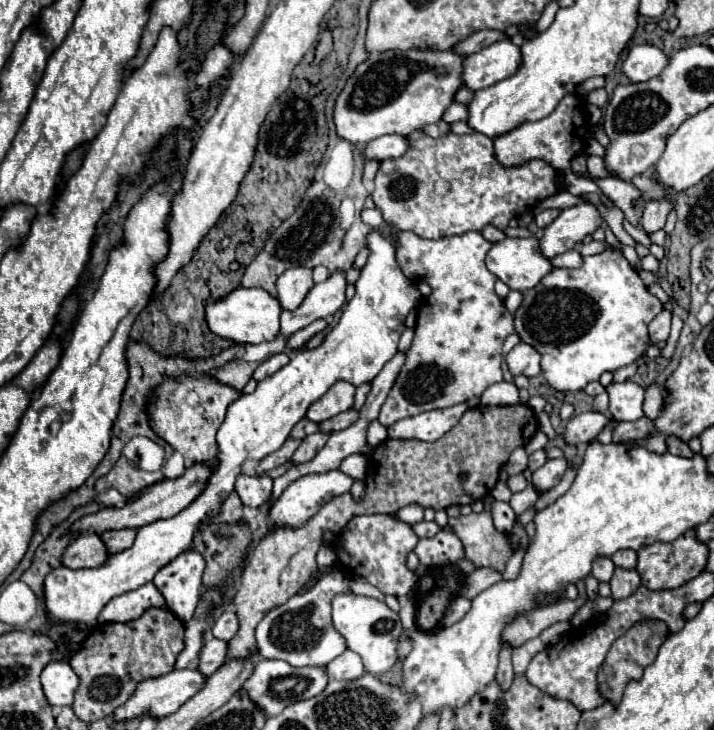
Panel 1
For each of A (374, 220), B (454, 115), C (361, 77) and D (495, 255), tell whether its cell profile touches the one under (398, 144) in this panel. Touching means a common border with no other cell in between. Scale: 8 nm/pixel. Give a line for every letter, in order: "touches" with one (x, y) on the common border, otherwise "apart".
A: apart
B: apart
C: touches (386, 134)
D: apart

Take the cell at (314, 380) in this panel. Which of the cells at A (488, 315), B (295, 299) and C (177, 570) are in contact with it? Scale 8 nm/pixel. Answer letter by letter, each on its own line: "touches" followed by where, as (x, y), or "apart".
A: touches (396, 255)
B: apart
C: touches (169, 562)

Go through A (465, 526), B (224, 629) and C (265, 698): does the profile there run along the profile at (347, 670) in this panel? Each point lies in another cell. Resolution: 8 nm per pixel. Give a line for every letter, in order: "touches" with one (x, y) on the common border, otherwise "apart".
A: apart
B: apart
C: touches (326, 673)

